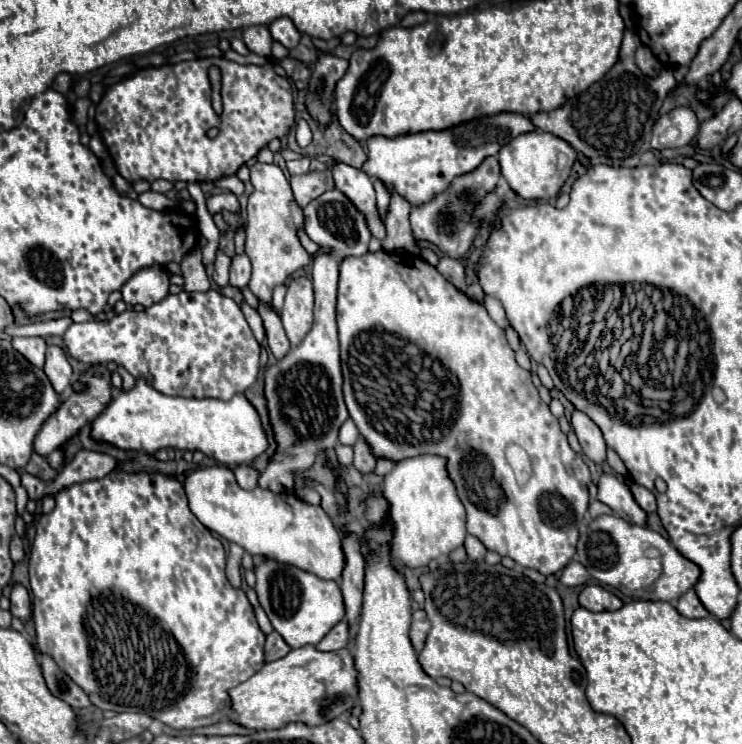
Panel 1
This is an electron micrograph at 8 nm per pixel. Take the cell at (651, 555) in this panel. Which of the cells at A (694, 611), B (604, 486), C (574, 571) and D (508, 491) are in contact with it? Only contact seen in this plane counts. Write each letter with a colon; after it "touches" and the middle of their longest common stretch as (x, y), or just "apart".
A: touches (682, 594)
B: touches (627, 520)
C: touches (584, 566)
D: touches (577, 541)

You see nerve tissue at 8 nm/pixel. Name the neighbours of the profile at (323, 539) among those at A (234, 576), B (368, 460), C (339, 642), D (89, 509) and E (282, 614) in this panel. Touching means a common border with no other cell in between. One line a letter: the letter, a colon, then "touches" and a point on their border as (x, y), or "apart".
A: touches (238, 544)
B: apart
C: apart
D: touches (195, 516)
E: touches (302, 569)

